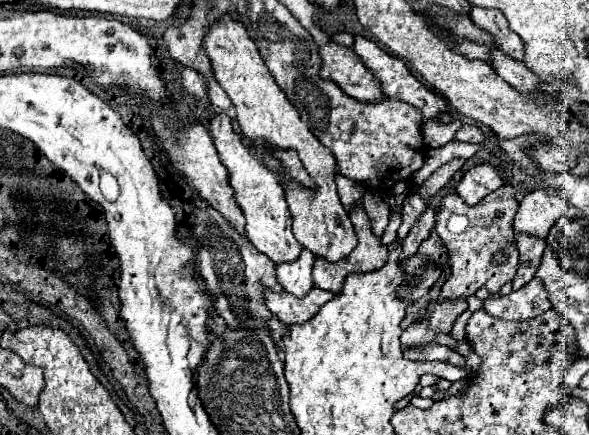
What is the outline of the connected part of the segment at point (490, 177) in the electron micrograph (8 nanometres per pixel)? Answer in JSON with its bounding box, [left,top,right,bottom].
[456,165,502,205]

